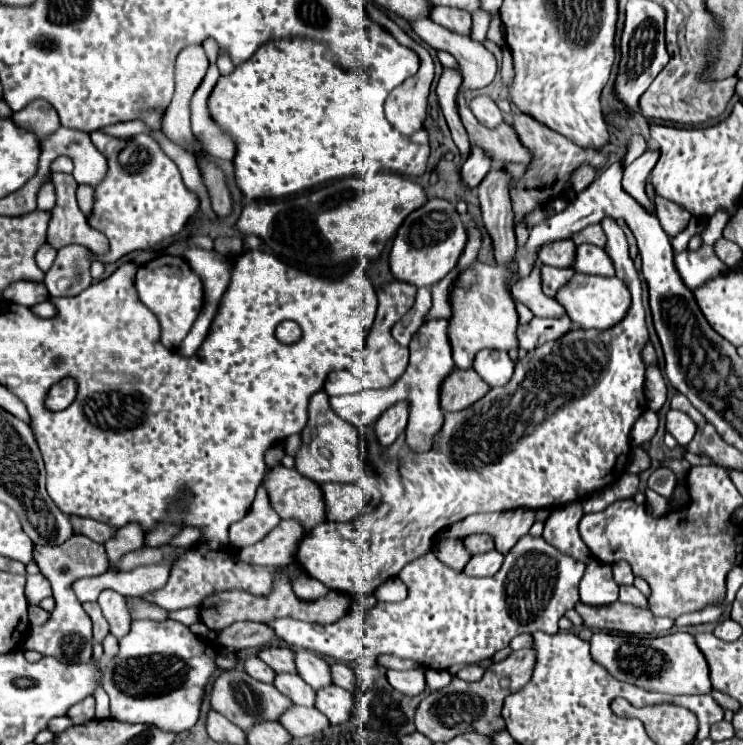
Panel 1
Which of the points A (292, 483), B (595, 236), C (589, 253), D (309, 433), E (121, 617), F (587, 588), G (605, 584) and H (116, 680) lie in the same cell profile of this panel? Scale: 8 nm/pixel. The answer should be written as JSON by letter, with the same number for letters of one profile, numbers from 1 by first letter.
{"A":1,"B":2,"C":3,"D":4,"E":5,"F":6,"G":6,"H":7}

